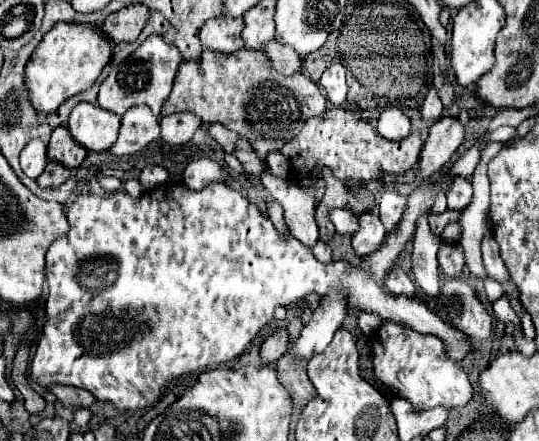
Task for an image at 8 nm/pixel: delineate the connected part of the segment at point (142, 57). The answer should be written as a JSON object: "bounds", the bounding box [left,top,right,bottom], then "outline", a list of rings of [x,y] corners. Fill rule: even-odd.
{"bounds":[98,35,182,117],"outline":[[[150,35],[132,55],[128,55],[120,67],[116,65],[110,75],[102,81],[98,103],[102,109],[112,111],[116,115],[124,115],[126,109],[136,105],[148,105],[154,115],[160,117],[164,103],[172,91],[178,67],[182,65],[182,55],[174,45],[168,45],[162,35]]]}

